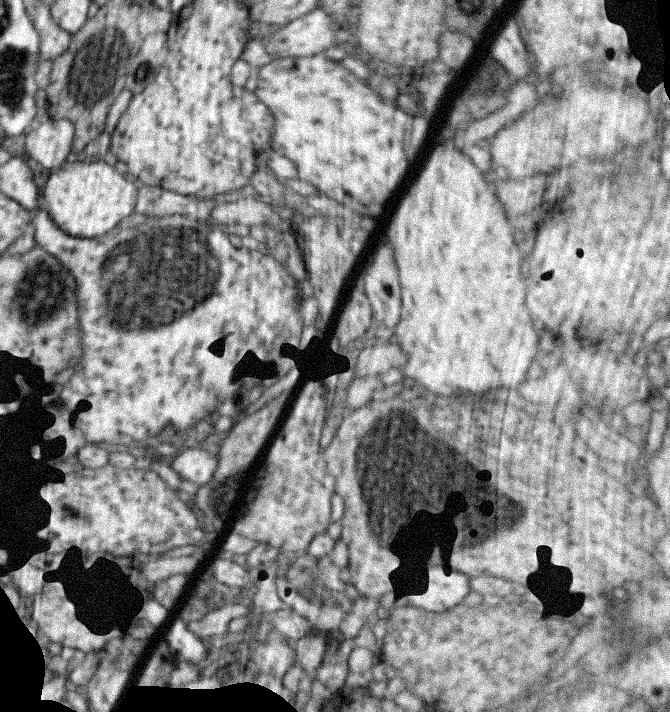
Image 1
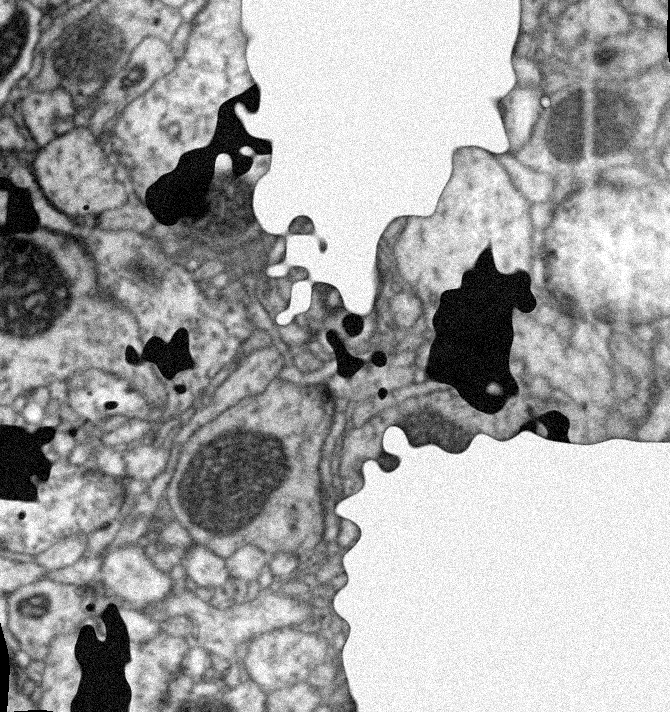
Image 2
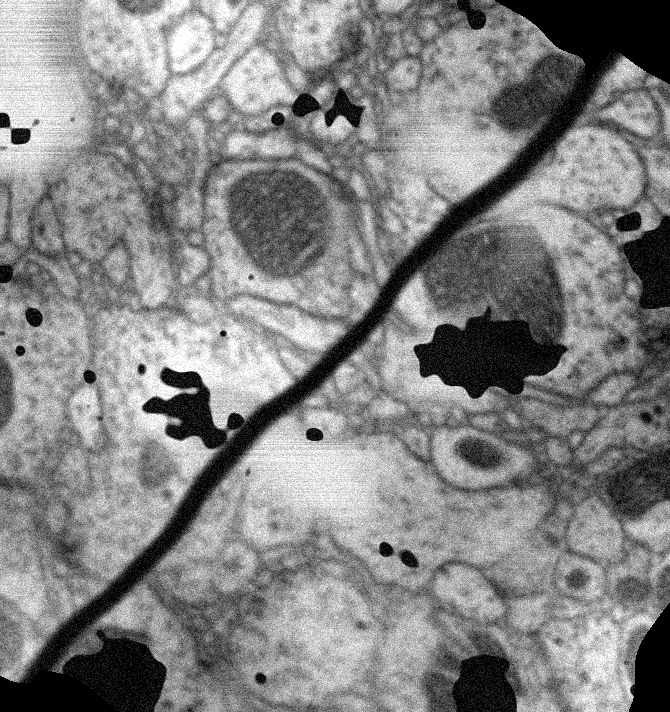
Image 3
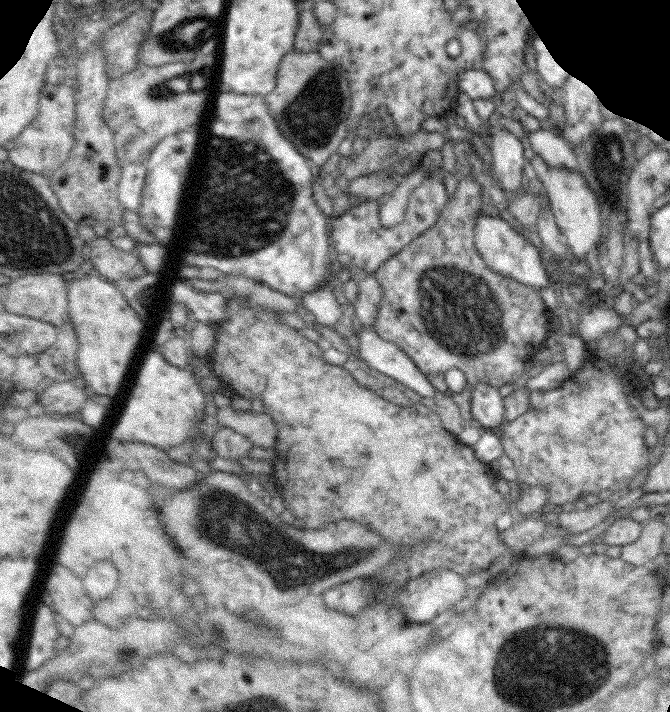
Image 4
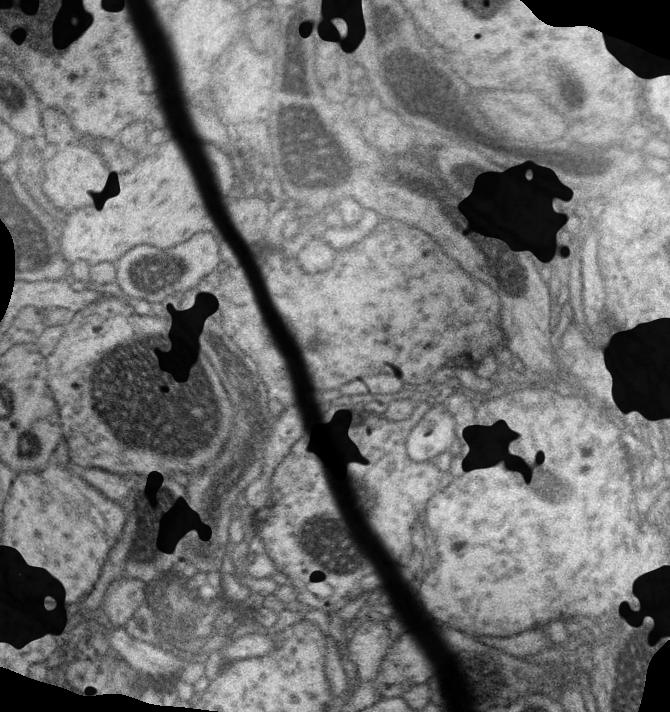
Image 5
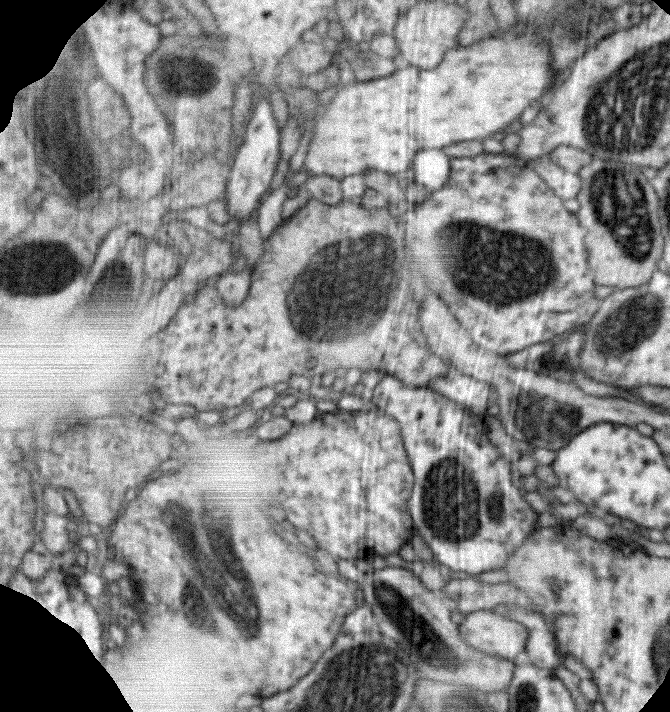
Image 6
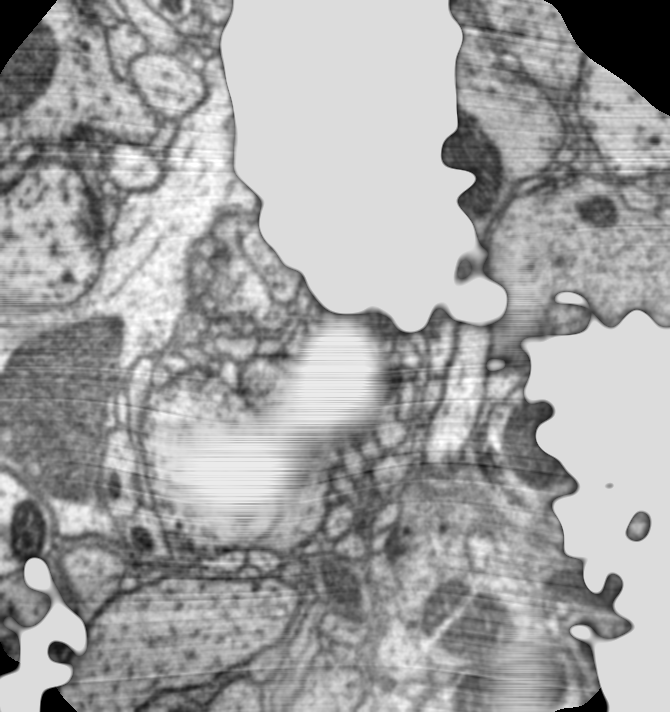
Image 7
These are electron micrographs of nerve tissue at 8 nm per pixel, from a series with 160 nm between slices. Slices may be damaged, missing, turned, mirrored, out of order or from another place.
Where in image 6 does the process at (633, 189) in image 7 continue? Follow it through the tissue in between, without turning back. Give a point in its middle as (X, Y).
(54, 537)

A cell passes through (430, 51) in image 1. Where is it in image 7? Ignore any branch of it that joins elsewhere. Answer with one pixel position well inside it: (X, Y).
(234, 711)

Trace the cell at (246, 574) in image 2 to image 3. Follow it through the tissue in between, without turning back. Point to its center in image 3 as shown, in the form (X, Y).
(187, 214)

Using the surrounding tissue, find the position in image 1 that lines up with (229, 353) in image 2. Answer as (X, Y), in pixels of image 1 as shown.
(260, 338)

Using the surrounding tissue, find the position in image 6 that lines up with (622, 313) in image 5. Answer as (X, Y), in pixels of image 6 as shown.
(47, 478)

